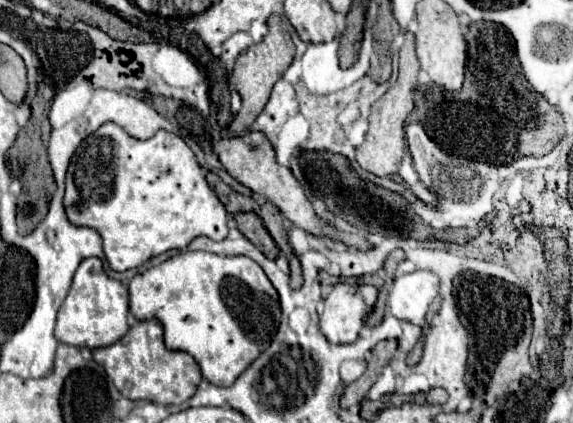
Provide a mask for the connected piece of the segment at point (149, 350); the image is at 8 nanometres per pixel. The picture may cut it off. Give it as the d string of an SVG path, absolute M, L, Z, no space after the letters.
M143 320L111 346L95 348L93 360L101 364L115 388L129 400L151 400L155 404L181 404L193 396L201 382L199 364L187 352L169 350L163 344L163 326L159 320Z

